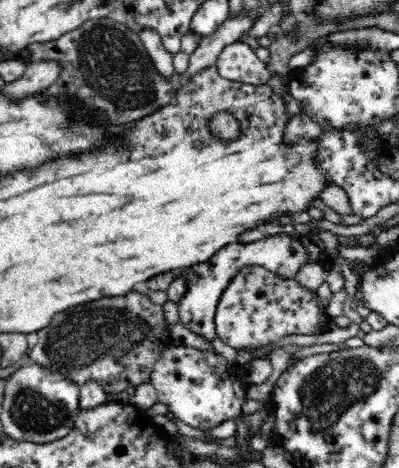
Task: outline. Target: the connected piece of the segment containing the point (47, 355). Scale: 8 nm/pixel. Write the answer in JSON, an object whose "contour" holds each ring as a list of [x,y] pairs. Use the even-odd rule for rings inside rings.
{"contour":[[[132,291],[124,297],[104,297],[56,315],[50,327],[38,331],[38,345],[29,355],[33,363],[58,371],[79,386],[94,380],[107,394],[126,392],[130,385],[135,387],[150,381],[156,360],[160,359],[167,348],[173,346],[169,328],[162,307],[152,303],[146,295]]]}

